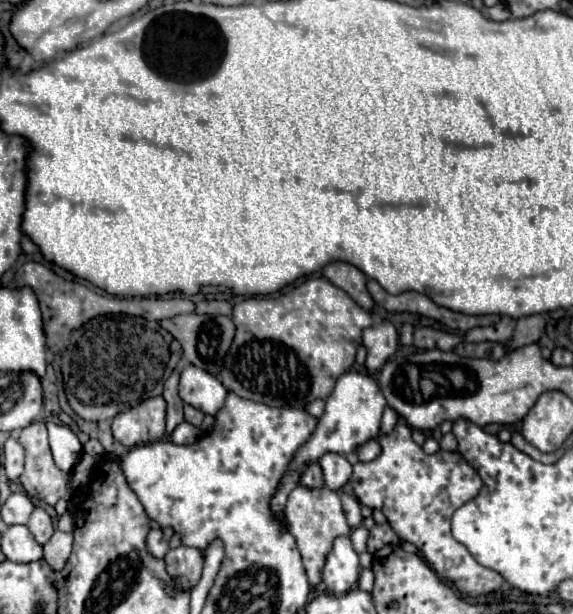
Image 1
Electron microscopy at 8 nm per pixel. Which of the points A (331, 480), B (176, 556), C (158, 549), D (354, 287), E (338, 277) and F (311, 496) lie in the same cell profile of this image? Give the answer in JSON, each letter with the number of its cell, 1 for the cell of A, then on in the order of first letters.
{"A":1,"B":2,"C":3,"D":4,"E":4,"F":5}

